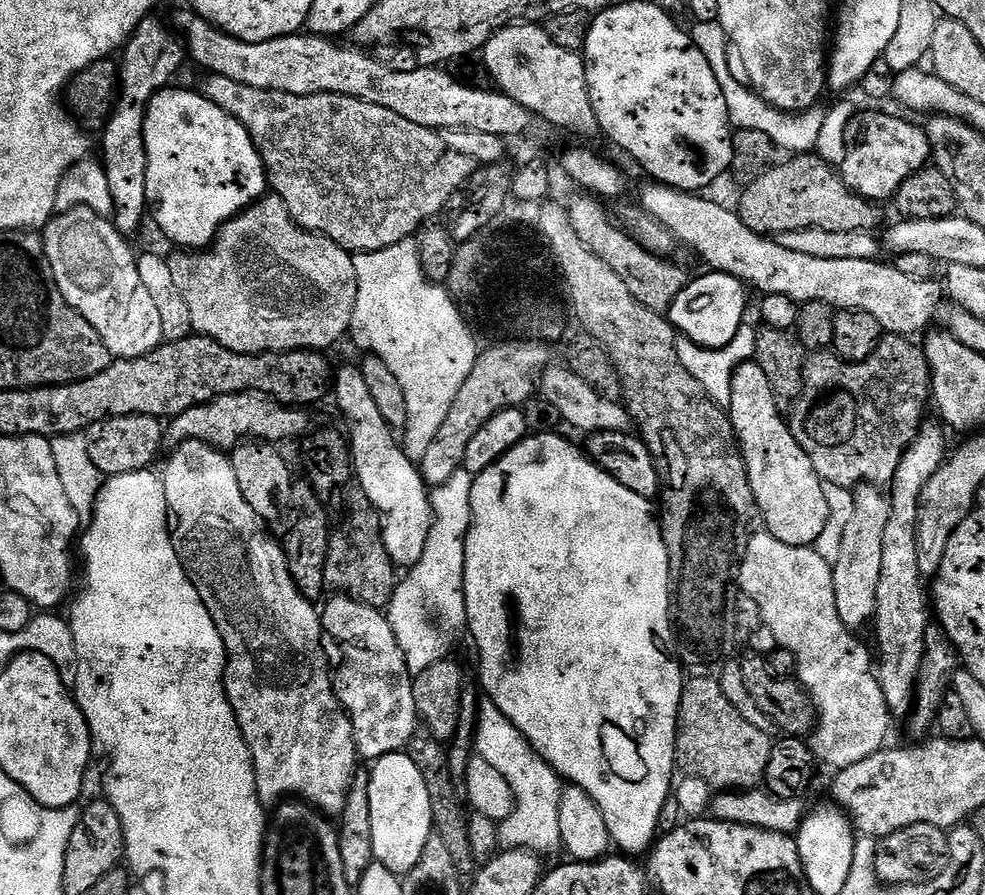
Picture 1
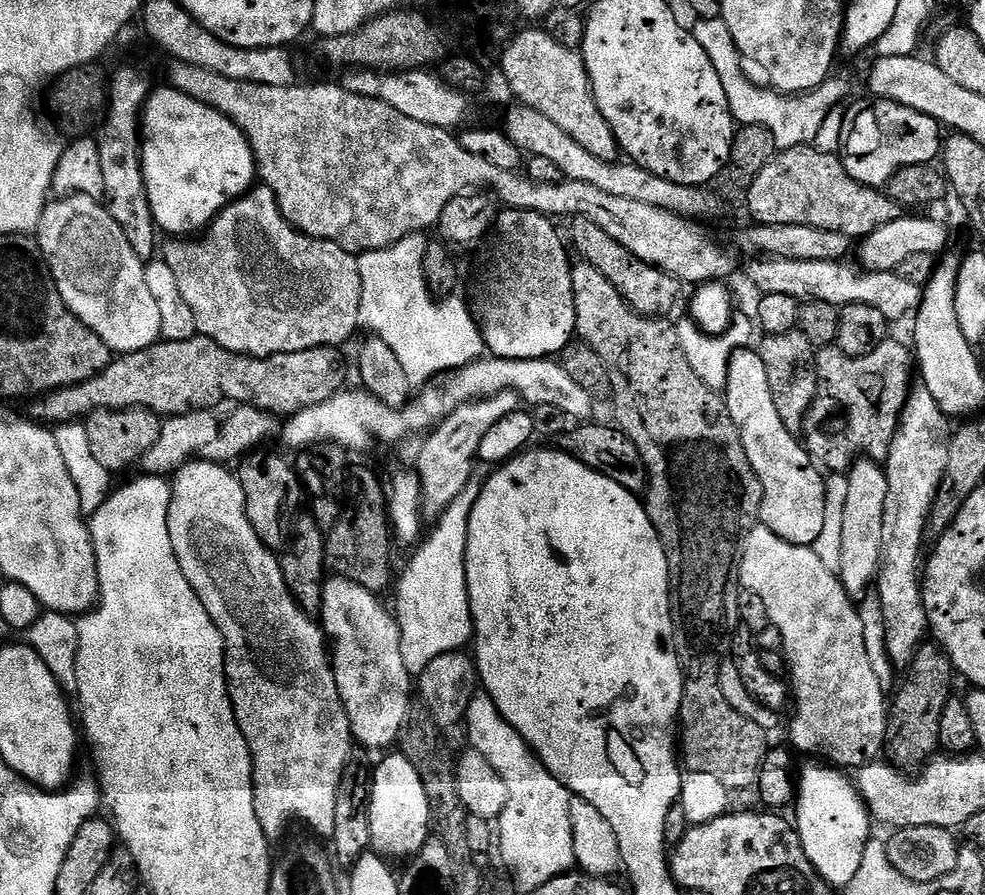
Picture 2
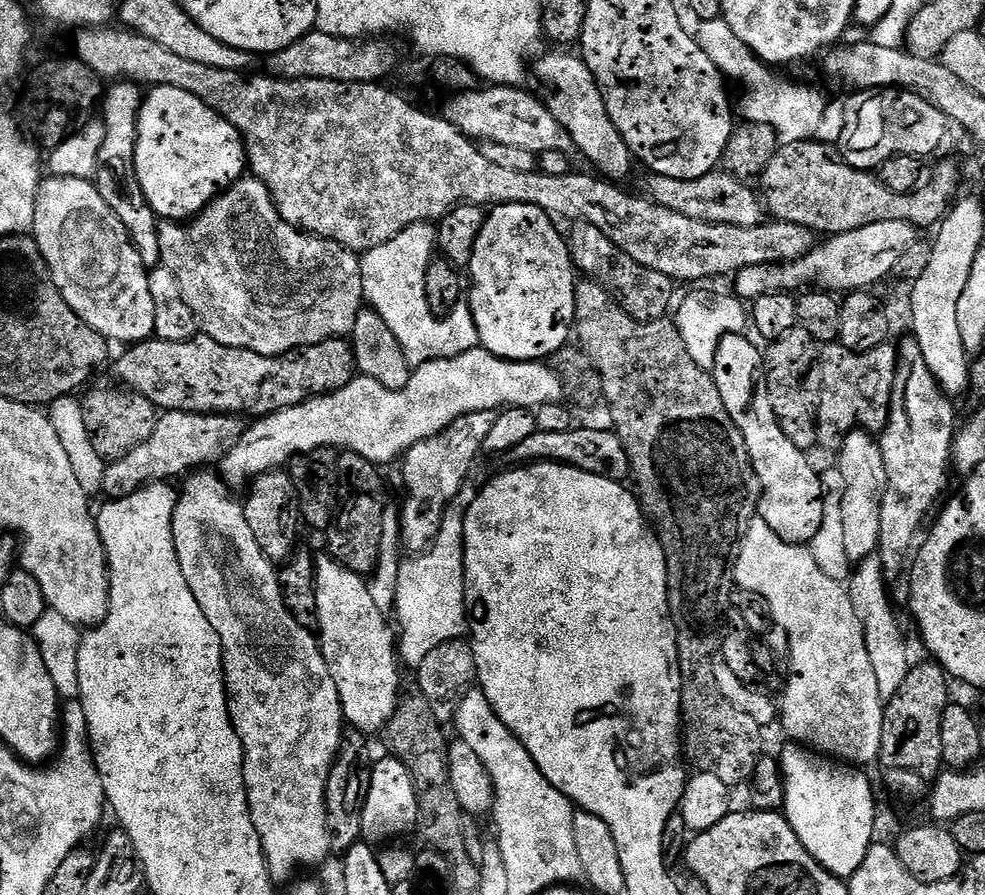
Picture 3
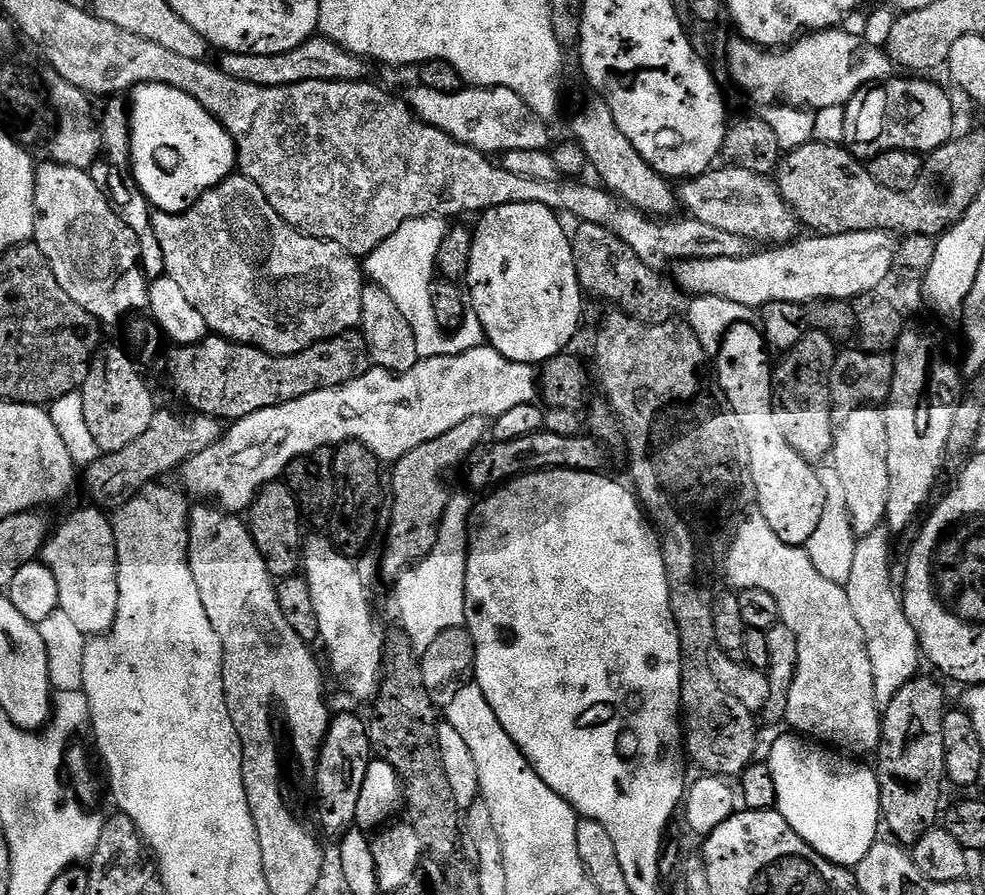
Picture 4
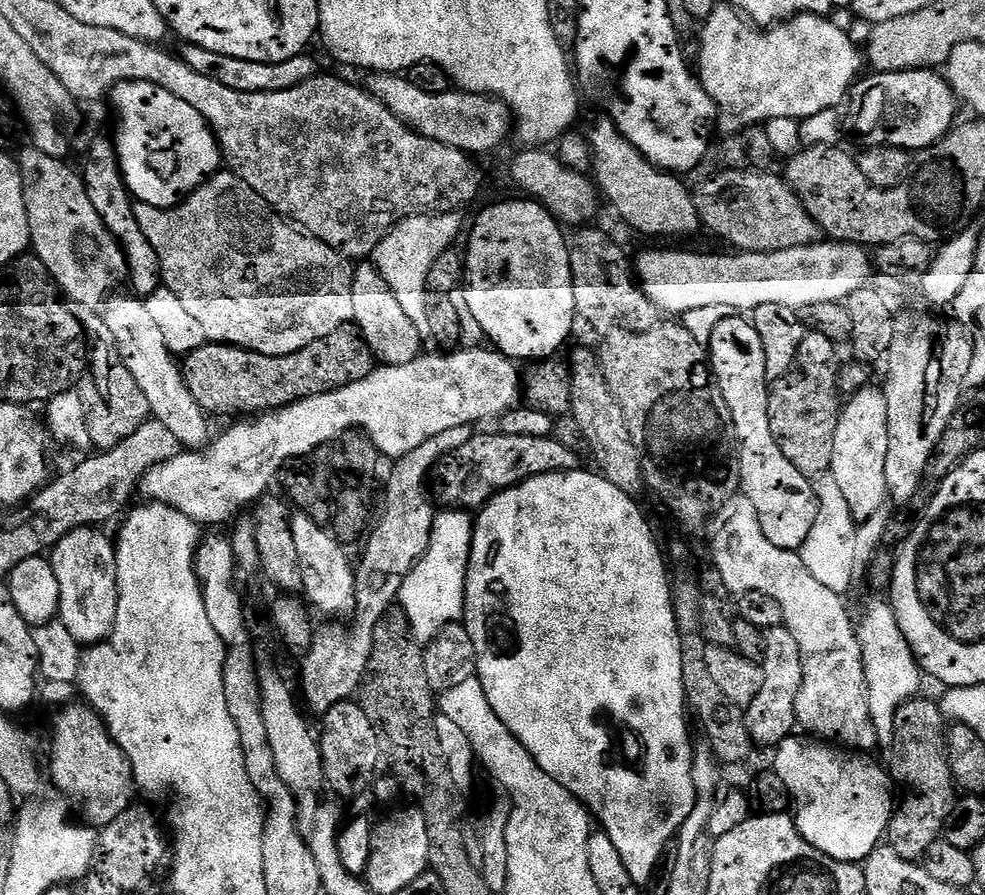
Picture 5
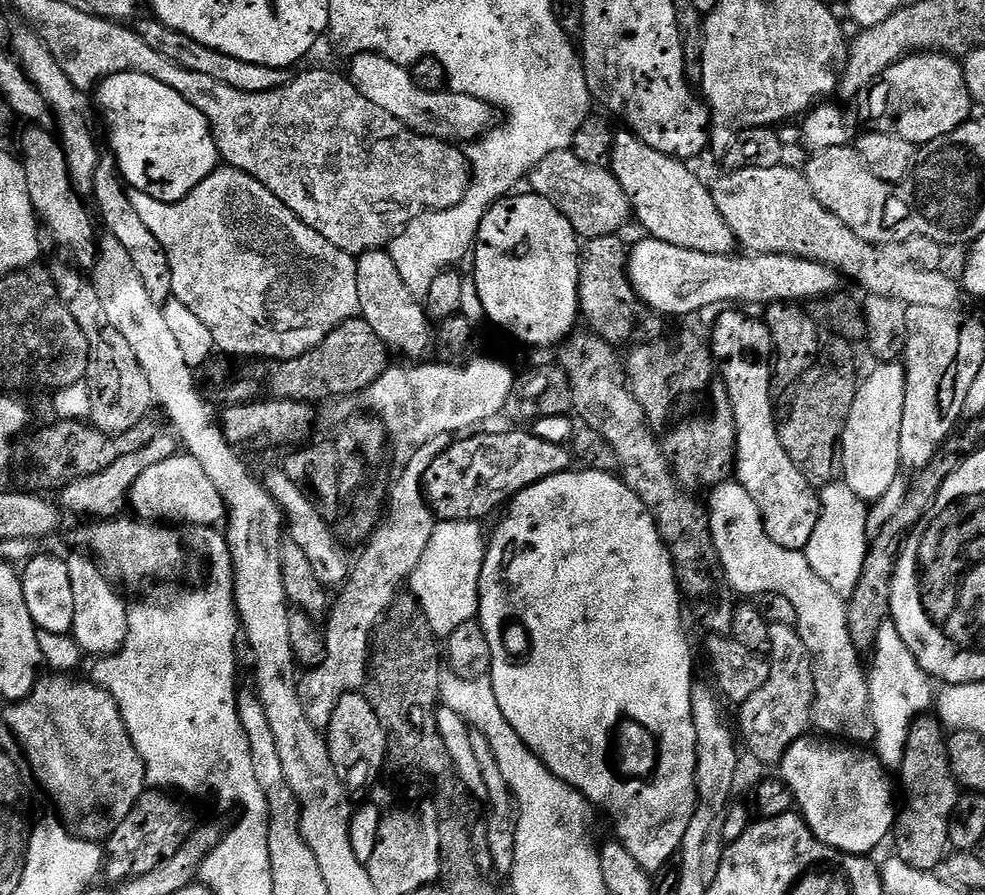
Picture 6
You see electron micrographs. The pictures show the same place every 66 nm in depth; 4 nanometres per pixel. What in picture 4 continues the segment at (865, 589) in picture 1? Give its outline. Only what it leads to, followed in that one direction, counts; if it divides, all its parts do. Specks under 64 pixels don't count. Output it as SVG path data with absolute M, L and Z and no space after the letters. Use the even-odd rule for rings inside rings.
M879 407L854 408L847 416L848 421L836 428L836 442L832 446L831 459L846 490L852 528L856 536L861 538L885 523L886 502L890 494L888 431L886 415Z

